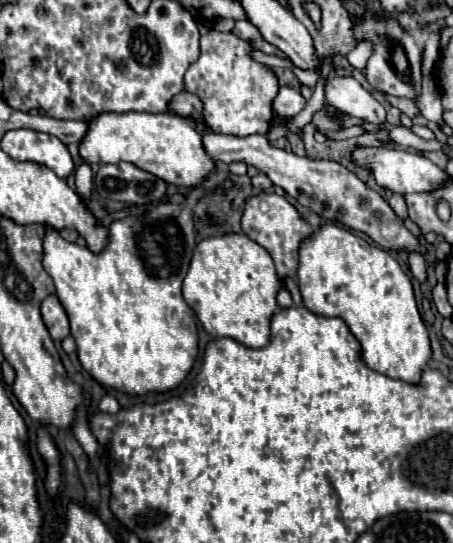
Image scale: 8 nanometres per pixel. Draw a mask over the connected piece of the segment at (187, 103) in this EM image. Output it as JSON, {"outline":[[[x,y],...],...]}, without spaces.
{"outline":[[[178,93],[178,97],[174,97],[174,101],[170,101],[168,109],[180,117],[186,117],[186,115],[200,115],[202,113],[202,101],[192,95],[192,93]]]}

